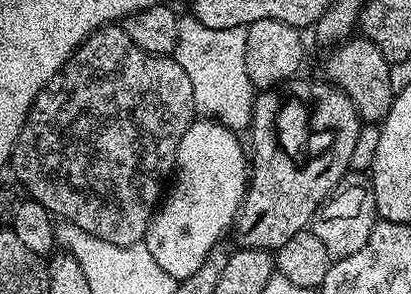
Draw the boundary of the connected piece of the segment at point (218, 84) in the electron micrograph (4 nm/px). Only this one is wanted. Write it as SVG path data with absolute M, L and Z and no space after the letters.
M183 16L179 19L179 36L174 57L185 68L185 76L189 76L189 84L193 84L193 104L196 115L214 118L216 122L228 126L236 132L248 129L255 115L255 85L249 80L249 72L245 68L245 36L246 29L237 28L205 28L194 16Z

